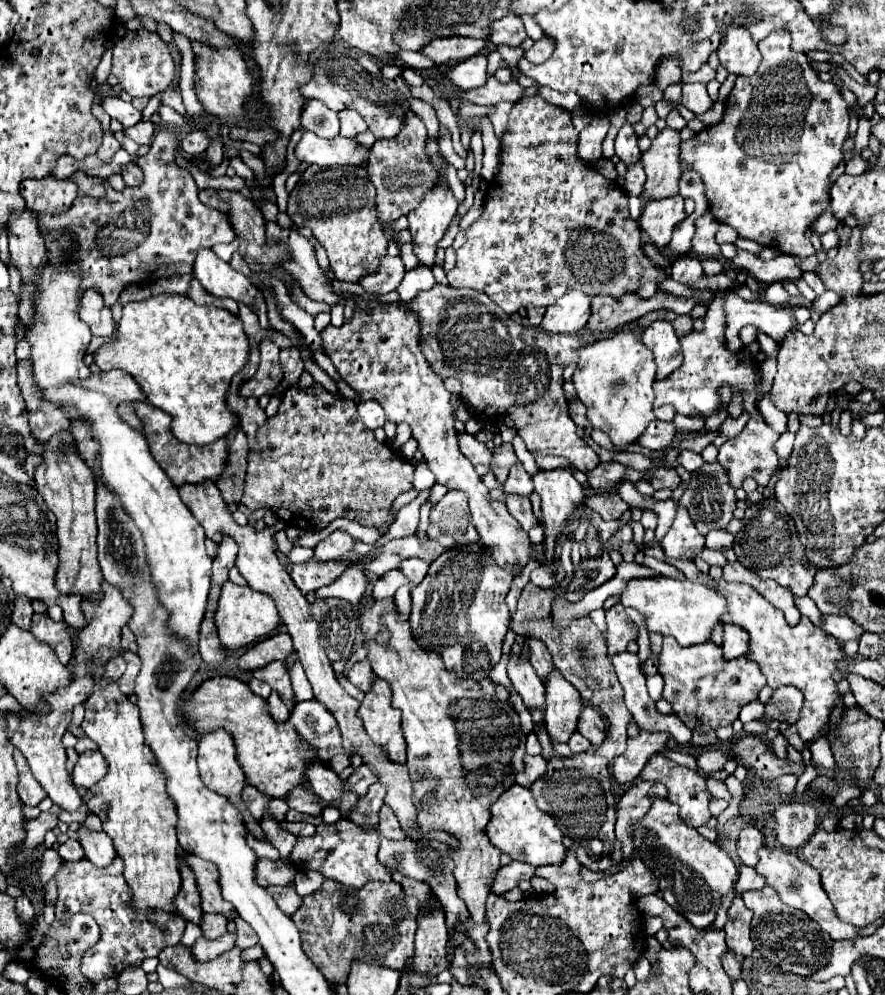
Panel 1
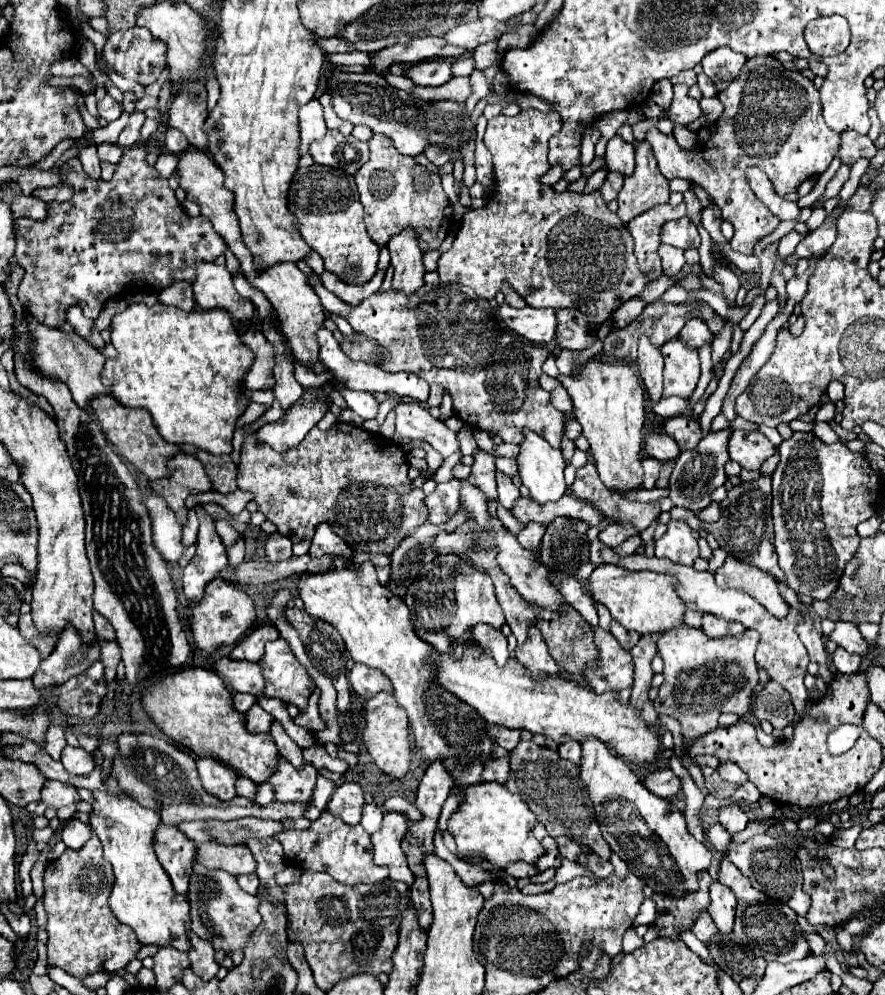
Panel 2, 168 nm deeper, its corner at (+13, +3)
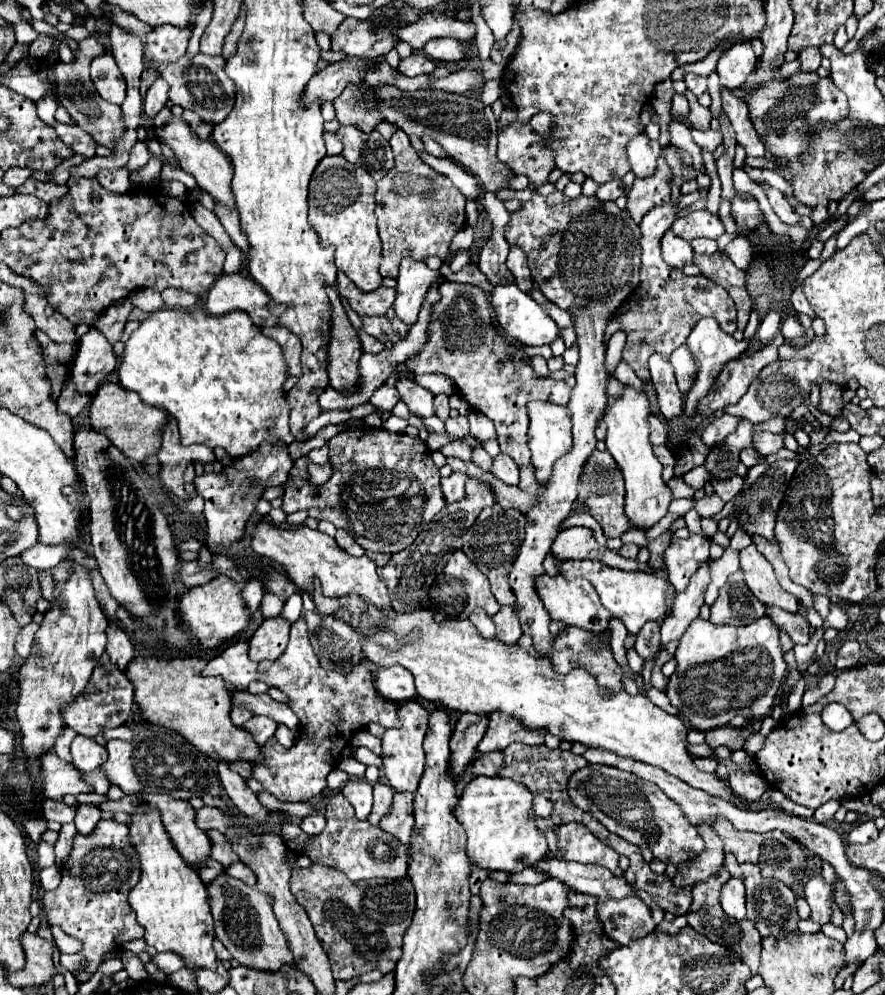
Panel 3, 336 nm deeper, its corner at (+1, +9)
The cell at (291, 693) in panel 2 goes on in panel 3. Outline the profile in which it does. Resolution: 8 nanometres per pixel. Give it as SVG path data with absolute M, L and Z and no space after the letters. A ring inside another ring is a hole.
M301 618L291 624L287 650L273 662L259 662L257 680L285 692L291 710L301 720L299 740L291 748L283 748L277 740L269 740L263 746L267 760L253 764L253 778L281 802L305 802L319 796L327 786L327 774L341 758L341 750L349 744L351 736L363 730L369 722L379 722L385 728L399 726L395 714L397 702L379 696L373 684L373 674L365 664L359 664L345 674L321 668L307 638L307 626Z

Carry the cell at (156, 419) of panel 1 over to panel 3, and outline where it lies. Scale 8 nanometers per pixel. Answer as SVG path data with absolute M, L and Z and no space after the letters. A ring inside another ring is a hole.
M111 382L111 384L99 386L99 390L95 392L89 420L91 420L91 426L95 430L99 428L99 432L107 434L107 438L117 448L121 448L131 460L143 462L149 456L159 452L159 448L161 448L161 432L165 428L167 414L161 408L143 404L135 392L127 392L121 384Z

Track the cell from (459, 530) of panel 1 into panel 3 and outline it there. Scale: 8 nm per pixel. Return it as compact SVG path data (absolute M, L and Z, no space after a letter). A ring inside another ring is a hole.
M453 472L449 478L441 478L441 490L443 490L447 504L463 500L465 482L467 482L467 476L463 472Z

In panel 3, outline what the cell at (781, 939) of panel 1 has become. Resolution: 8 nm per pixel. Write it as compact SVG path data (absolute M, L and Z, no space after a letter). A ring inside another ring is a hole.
M725 854L725 868L733 878L743 880L745 890L747 890L747 918L755 922L755 928L759 930L761 938L775 936L775 938L787 938L789 934L797 934L797 908L795 908L795 896L793 892L779 880L769 880L763 878L759 868L755 864L739 864L735 856Z

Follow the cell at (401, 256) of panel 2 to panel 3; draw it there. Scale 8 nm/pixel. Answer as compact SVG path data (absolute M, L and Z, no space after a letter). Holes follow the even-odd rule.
M405 256L401 260L397 276L397 296L393 308L395 314L405 324L415 324L421 304L427 298L427 292L437 278L441 278L441 272L431 270L425 262L411 260L411 256Z

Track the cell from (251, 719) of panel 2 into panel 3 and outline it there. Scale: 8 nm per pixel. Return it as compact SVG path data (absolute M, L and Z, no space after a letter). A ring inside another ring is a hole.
M253 716L249 722L245 722L245 730L249 730L257 744L265 744L277 730L277 722L267 716Z

